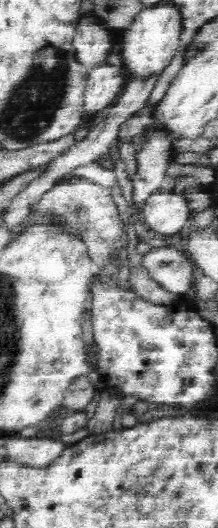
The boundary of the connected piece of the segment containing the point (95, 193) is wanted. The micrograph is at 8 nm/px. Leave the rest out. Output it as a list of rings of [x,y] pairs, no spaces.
[[[65,178],[30,207],[32,207],[30,217],[34,213],[64,215],[68,231],[78,231],[82,235],[95,268],[101,267],[106,262],[111,246],[118,238],[119,230],[123,226],[120,213],[110,195],[110,188],[92,184],[81,178]]]

